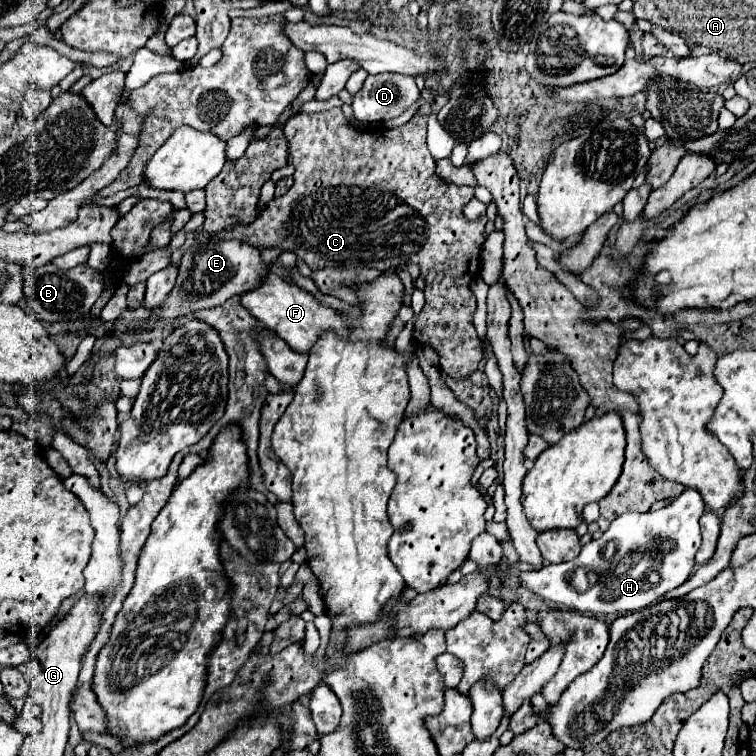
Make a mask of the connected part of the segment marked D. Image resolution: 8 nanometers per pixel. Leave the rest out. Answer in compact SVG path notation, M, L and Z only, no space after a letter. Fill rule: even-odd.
M404 74L368 76L362 90L354 94L354 116L366 124L392 120L414 106L420 98L416 78Z

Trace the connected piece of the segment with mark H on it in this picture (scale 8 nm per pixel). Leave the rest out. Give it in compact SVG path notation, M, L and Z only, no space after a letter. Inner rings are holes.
M684 490L670 506L656 512L626 512L618 516L598 540L590 540L574 560L520 572L520 584L568 610L592 614L628 614L642 610L688 580L694 566L694 554L700 546L698 518L702 514L704 504L696 490ZM632 552L638 552L640 556L632 558ZM642 552L648 552L650 556L642 556ZM574 568L588 568L598 576L598 582L586 592L576 592L572 586Z

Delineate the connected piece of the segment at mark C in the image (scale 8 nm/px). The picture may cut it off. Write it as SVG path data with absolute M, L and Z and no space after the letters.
M340 108L320 114L294 114L284 124L290 154L289 163L296 168L294 184L284 196L274 196L258 218L250 224L236 222L222 234L208 234L208 240L240 240L258 250L274 248L290 250L296 258L304 260L312 270L320 268L378 268L386 270L400 262L416 264L424 276L426 304L414 318L416 346L430 346L440 356L440 370L452 378L468 378L478 370L482 350L478 346L472 316L476 312L476 298L470 290L472 276L480 268L482 232L488 218L470 222L464 218L462 208L474 196L472 186L454 186L444 182L434 172L434 158L426 146L426 116L416 116L400 128L386 130L354 130L348 126Z

